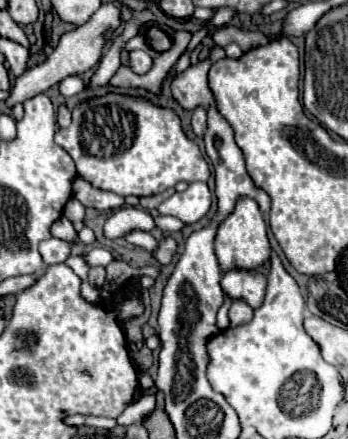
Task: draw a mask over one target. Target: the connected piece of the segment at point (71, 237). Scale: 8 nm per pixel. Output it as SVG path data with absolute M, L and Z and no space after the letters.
M61 216L53 226L51 226L51 234L55 238L61 238L61 240L69 240L69 242L75 242L77 240L77 234L73 230L73 224L69 218Z

